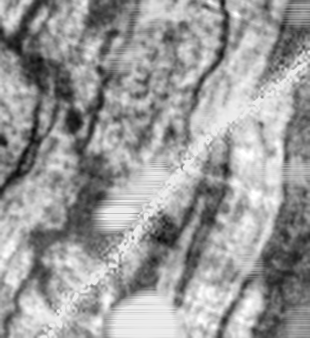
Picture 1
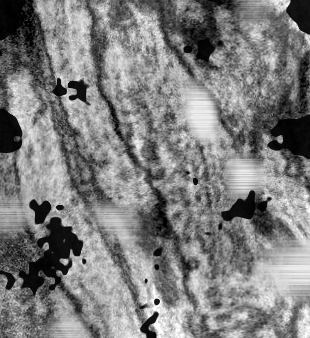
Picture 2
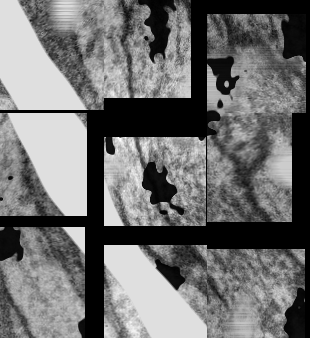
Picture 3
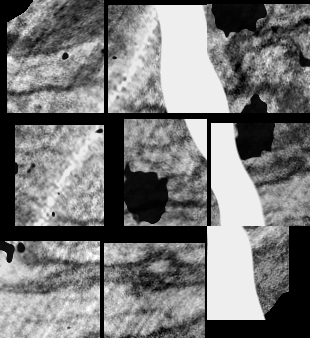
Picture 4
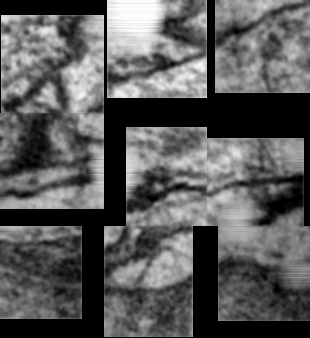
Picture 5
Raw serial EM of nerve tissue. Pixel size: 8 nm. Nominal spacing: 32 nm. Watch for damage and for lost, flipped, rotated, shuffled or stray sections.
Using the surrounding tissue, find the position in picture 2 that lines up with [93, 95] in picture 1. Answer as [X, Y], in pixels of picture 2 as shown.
[226, 109]

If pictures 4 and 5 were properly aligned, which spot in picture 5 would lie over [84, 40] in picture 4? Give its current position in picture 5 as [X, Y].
[176, 18]

